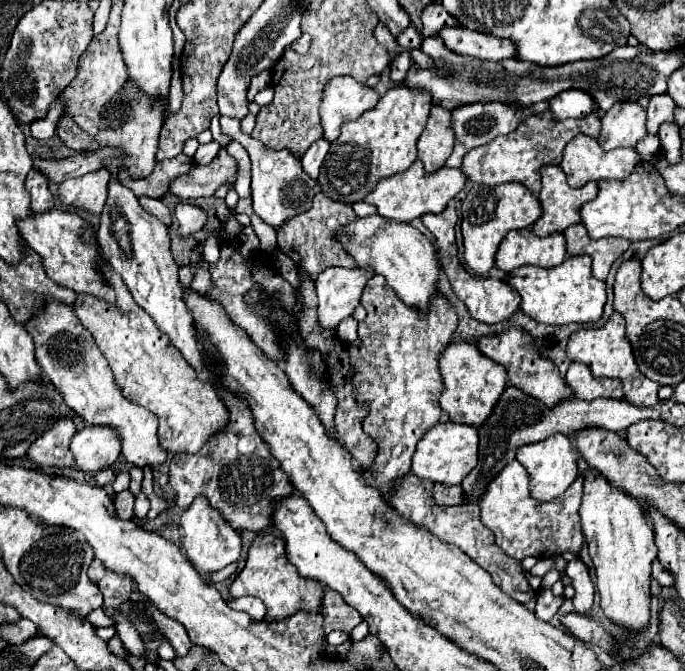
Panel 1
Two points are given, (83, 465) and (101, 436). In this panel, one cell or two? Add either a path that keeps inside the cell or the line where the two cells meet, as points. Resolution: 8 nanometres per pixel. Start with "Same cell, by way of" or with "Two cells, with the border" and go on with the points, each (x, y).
Same cell, by way of (89, 451)

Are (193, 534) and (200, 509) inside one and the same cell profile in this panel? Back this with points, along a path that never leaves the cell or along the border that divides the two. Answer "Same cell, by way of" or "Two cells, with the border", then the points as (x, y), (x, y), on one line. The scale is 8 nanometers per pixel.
Same cell, by way of (192, 533)

